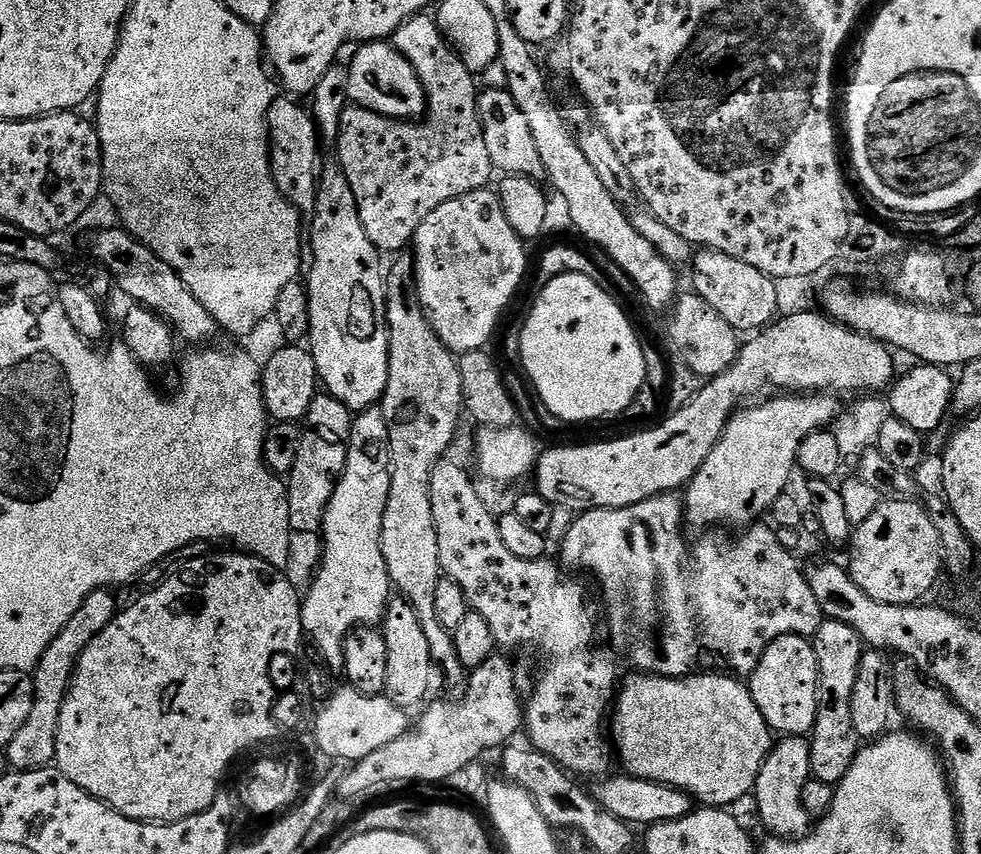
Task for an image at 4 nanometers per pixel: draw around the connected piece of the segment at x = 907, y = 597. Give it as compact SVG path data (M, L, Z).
M888 498L880 503L878 510L874 510L874 514L870 514L870 518L866 518L866 522L855 525L850 547L847 549L846 567L854 583L866 595L874 598L874 602L918 604L927 597L924 595L935 586L940 574L942 576L941 551L939 532L934 528L930 514L923 503Z

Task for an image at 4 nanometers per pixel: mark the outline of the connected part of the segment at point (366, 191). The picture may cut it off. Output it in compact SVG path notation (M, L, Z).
M428 14L415 16L398 26L390 43L406 57L410 66L414 66L428 99L426 115L419 122L391 120L388 116L380 116L365 108L349 106L340 119L340 136L334 141L334 148L340 155L337 156L338 163L354 190L354 198L358 198L358 214L362 214L362 226L366 226L370 242L381 254L400 254L407 249L404 248L407 244L409 247L415 241L418 226L422 226L422 222L426 222L426 218L434 214L442 202L450 202L462 194L488 188L494 169L490 150L486 150L484 127L476 101L477 77L450 47L435 19Z

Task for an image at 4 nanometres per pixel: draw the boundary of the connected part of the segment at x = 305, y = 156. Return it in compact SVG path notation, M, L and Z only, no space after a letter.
M278 96L267 111L269 156L272 177L279 193L298 212L310 214L317 204L319 170L322 166L319 156L321 141L311 113L298 104L301 103L291 97Z

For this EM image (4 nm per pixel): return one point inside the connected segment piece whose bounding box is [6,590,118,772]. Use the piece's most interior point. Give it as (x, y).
(34, 746)

